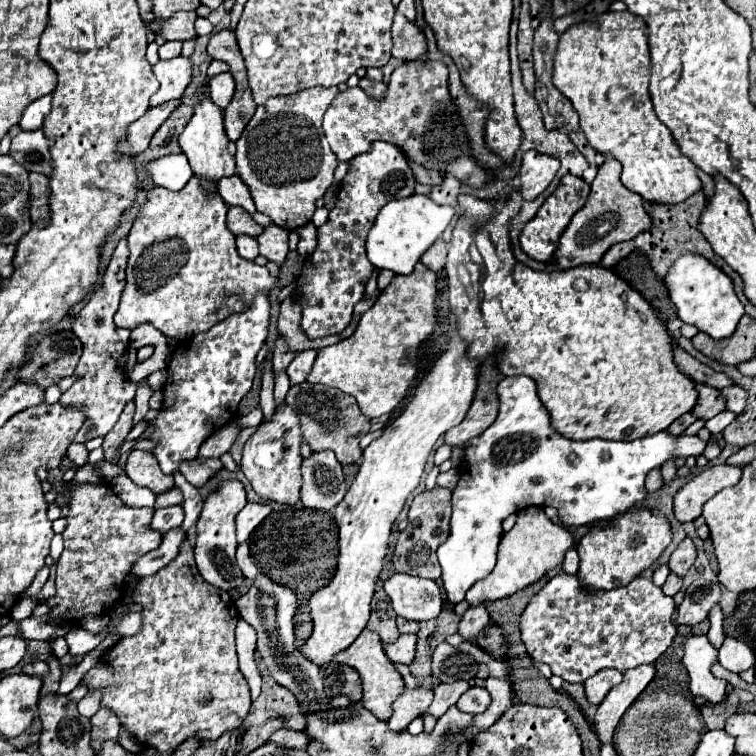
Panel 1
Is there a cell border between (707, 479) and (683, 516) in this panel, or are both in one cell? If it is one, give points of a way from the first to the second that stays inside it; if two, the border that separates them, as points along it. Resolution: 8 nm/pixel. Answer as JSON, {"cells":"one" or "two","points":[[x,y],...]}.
{"cells":"one","points":[[684,516]]}

